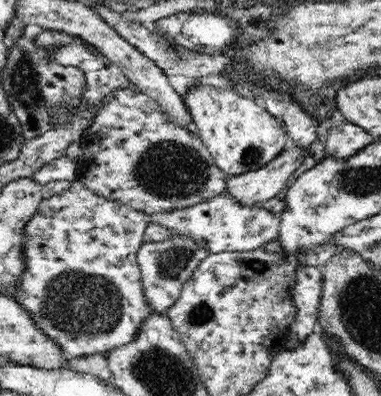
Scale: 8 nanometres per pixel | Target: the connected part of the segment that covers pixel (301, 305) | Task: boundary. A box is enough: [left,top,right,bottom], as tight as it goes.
[290,267,322,340]

